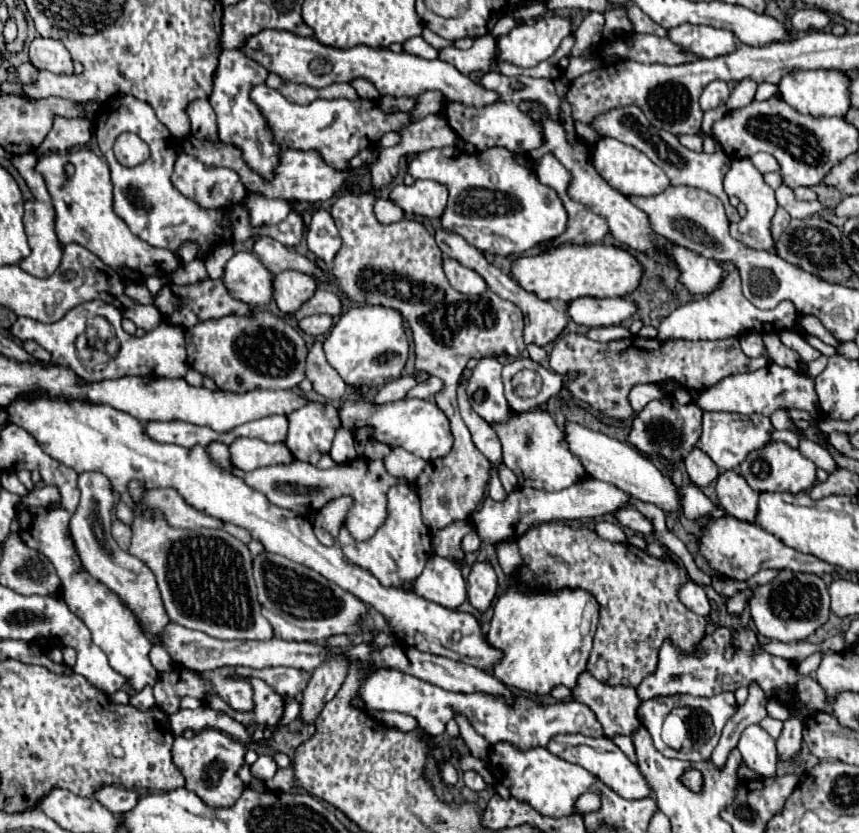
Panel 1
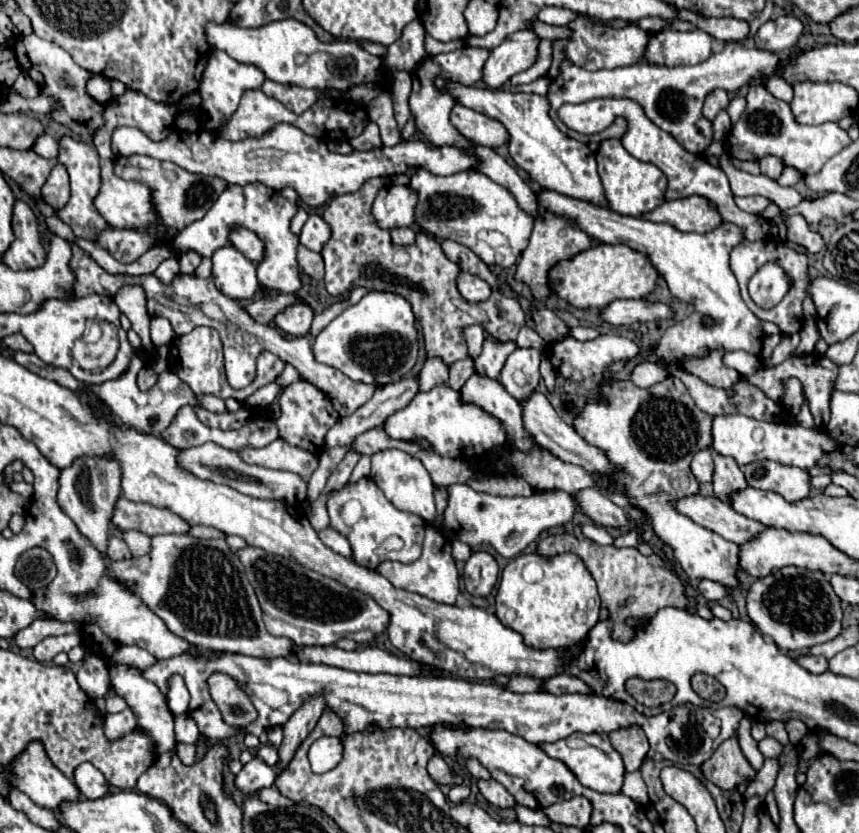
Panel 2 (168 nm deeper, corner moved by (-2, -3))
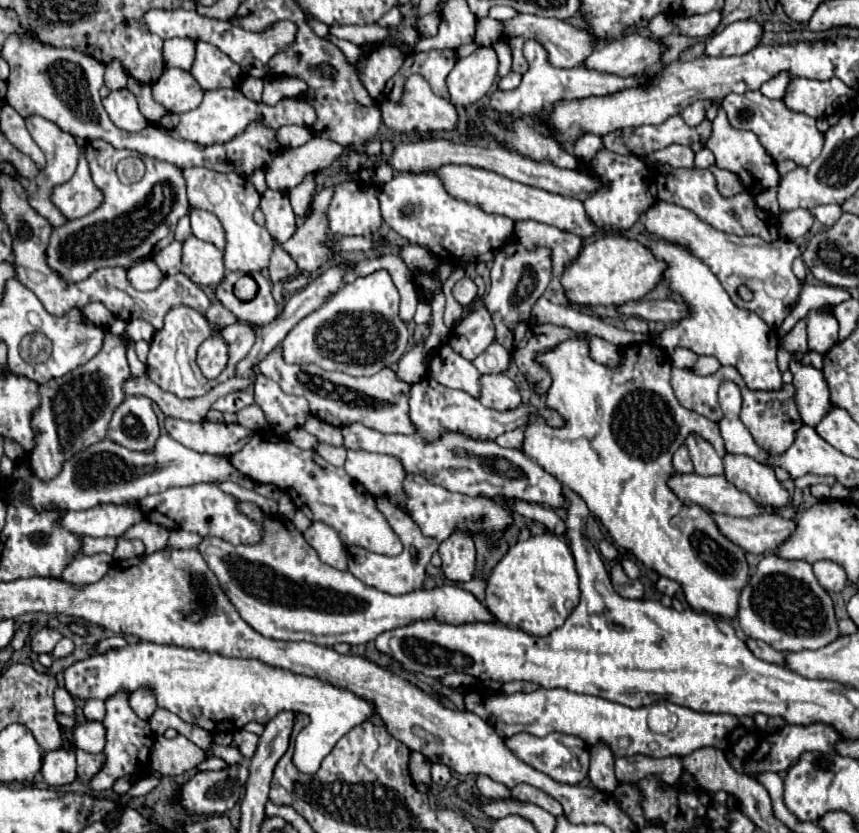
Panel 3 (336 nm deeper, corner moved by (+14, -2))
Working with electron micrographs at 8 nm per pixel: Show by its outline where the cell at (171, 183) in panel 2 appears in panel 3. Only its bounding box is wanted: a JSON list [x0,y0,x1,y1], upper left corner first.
[46,139,190,283]

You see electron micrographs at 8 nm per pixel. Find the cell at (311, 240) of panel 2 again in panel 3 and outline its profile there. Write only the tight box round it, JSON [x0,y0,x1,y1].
[260,189,296,243]

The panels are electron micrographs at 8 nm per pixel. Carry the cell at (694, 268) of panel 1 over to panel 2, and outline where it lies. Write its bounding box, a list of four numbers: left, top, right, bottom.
[538,190,782,372]

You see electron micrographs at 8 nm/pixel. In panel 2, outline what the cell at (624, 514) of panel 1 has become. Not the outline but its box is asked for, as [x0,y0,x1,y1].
[574,490,628,528]

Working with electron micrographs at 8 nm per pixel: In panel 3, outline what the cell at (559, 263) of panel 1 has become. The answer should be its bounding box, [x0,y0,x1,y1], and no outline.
[562,233,666,307]

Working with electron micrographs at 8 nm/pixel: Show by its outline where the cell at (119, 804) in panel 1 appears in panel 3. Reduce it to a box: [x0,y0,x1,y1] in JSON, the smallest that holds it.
[40,727,76,785]

